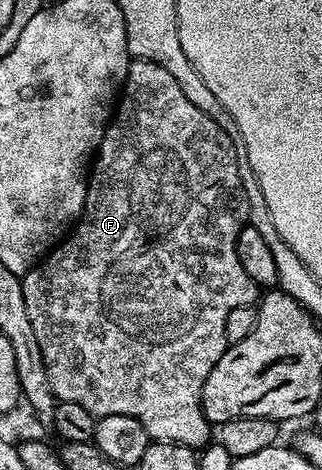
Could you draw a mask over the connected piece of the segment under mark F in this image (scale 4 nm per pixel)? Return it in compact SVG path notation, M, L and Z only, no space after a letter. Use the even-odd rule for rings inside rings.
M132 59L129 62L114 114L104 128L100 146L90 164L84 211L67 238L22 276L26 313L30 316L30 325L34 329L38 346L42 348L46 373L50 373L50 389L54 389L59 402L82 405L82 409L90 409L90 413L97 417L134 417L142 421L142 429L146 429L149 440L158 443L177 443L193 449L208 446L214 435L214 427L204 415L200 398L214 365L222 357L225 347L229 346L226 317L230 314L230 309L253 306L258 299L256 283L250 281L246 269L242 269L242 261L238 261L238 233L249 222L248 194L244 188L245 176L240 176L242 159L237 144L234 139L232 144L232 139L229 132L222 130L210 116L198 109L198 105L194 105L194 101L190 101L190 97L186 97L186 93L182 93L182 85L178 85L178 81L174 81L174 77L170 77L162 65L145 59Z

